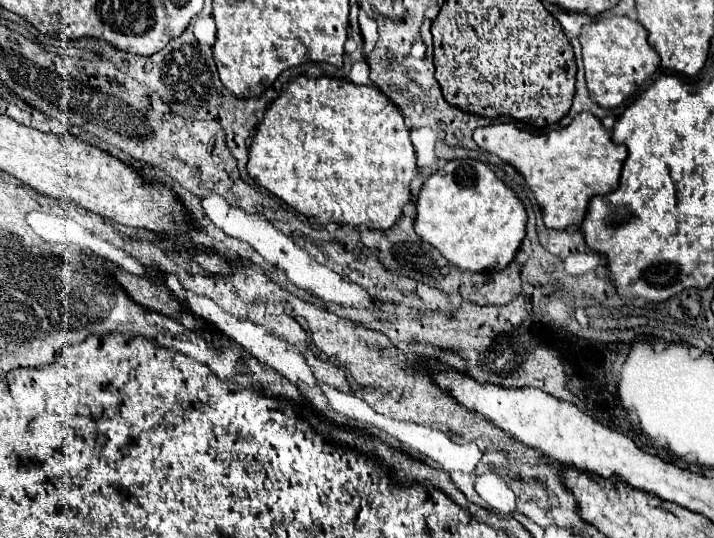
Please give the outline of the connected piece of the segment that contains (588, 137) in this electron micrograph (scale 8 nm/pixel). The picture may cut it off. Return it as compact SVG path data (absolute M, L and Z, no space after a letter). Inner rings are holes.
M592 113L576 115L574 121L560 131L536 135L518 129L514 123L478 127L474 131L474 141L480 149L500 157L524 177L544 213L544 225L550 229L580 225L590 197L612 193L618 187L622 163L626 159L626 147L614 145L610 133Z

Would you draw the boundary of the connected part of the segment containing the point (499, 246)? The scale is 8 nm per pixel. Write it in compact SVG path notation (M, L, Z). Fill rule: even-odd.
M456 159L426 177L416 201L414 229L458 269L490 273L504 269L516 257L526 235L526 211L516 193L482 161Z

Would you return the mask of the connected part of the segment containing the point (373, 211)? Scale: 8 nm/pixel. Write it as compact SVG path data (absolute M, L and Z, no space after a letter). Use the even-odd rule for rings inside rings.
M302 75L302 77L298 77L298 81L292 81L288 85L288 91L282 93L276 101L272 101L272 105L264 113L264 119L258 123L254 141L250 145L250 159L248 159L248 175L258 185L262 185L266 191L276 195L284 203L288 203L292 209L306 215L310 223L316 223L316 225L328 225L328 223L348 225L348 223L352 223L354 227L368 227L368 229L390 229L396 223L396 219L402 215L404 205L410 201L410 183L416 177L416 171L418 169L416 169L414 147L410 143L410 129L404 125L404 119L402 119L400 111L392 105L392 101L374 87L354 85L352 81L338 79L338 77Z

